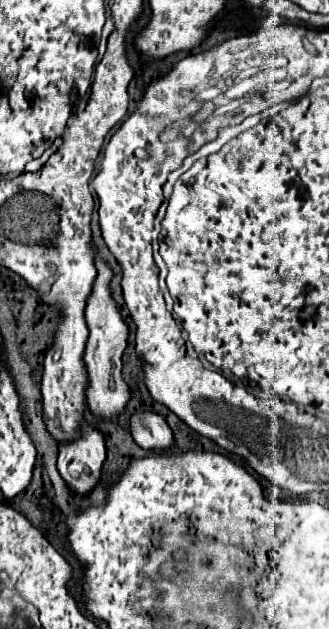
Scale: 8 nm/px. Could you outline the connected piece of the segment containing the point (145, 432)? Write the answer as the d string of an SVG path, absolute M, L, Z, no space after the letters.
M135 411L129 419L133 441L143 449L167 449L173 443L173 433L165 419L153 411Z

